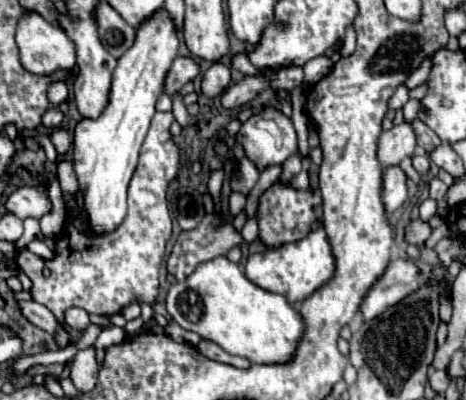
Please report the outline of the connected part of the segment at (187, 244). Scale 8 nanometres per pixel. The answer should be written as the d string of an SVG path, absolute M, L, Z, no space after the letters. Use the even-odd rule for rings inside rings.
M207 214L197 228L181 230L181 234L177 236L173 250L167 258L167 272L173 274L177 282L193 274L201 262L223 256L233 246L241 244L241 234L235 232L231 224L215 228L211 220L213 216Z

